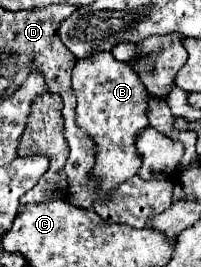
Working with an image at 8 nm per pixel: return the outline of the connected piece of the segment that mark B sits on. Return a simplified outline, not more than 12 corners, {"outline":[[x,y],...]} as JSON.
{"outline":[[111,53],[77,61],[77,127],[105,197],[141,169],[147,89]]}

